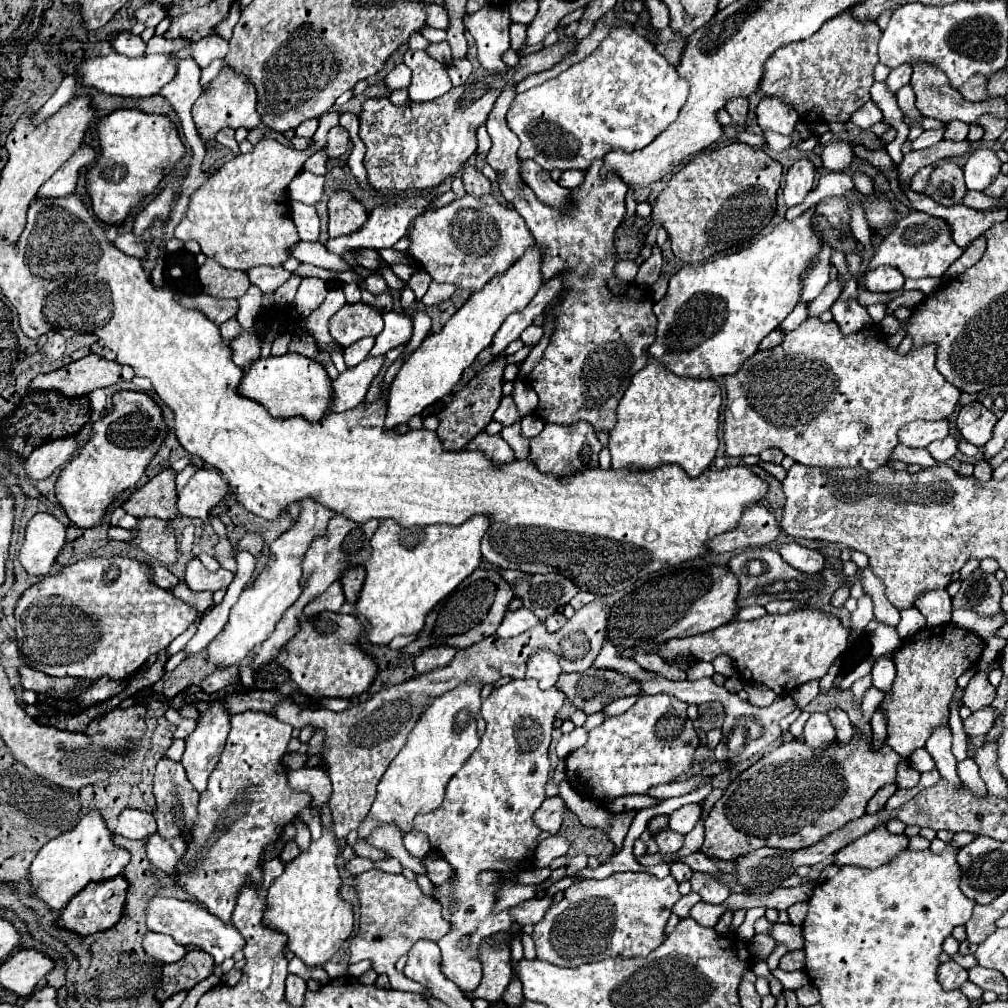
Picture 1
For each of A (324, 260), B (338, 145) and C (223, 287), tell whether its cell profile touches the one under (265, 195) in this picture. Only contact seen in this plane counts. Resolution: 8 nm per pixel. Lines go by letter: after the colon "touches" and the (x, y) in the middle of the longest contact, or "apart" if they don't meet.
A: touches (292, 247)
B: touches (328, 133)
C: touches (225, 266)

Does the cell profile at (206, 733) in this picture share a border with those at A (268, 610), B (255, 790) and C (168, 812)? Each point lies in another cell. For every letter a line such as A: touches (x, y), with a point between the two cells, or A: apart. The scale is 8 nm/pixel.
A: apart
B: touches (220, 755)
C: touches (188, 778)

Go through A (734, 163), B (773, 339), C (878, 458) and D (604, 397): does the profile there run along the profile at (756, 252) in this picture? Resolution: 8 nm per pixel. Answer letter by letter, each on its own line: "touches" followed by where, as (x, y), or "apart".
A: touches (696, 263)
B: touches (765, 336)
C: touches (742, 365)
D: touches (655, 329)

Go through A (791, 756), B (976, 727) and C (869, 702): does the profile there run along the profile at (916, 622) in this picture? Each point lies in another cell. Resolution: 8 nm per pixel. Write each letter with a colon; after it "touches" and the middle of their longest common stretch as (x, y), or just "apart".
A: apart
B: apart
C: apart

